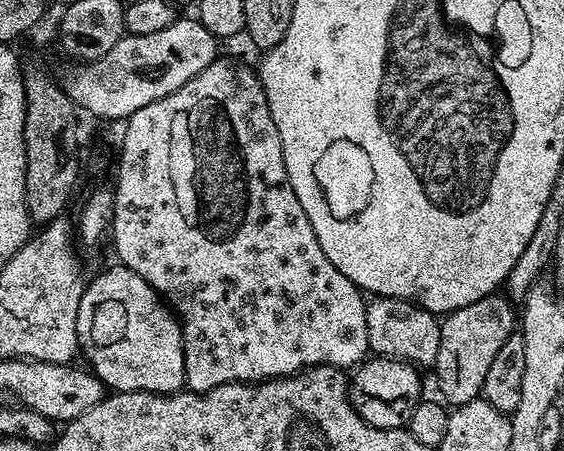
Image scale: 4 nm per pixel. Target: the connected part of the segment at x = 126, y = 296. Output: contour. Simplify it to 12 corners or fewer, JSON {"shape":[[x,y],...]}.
{"shape":[[141,275],[86,282],[77,335],[116,393],[178,393],[183,326]]}

